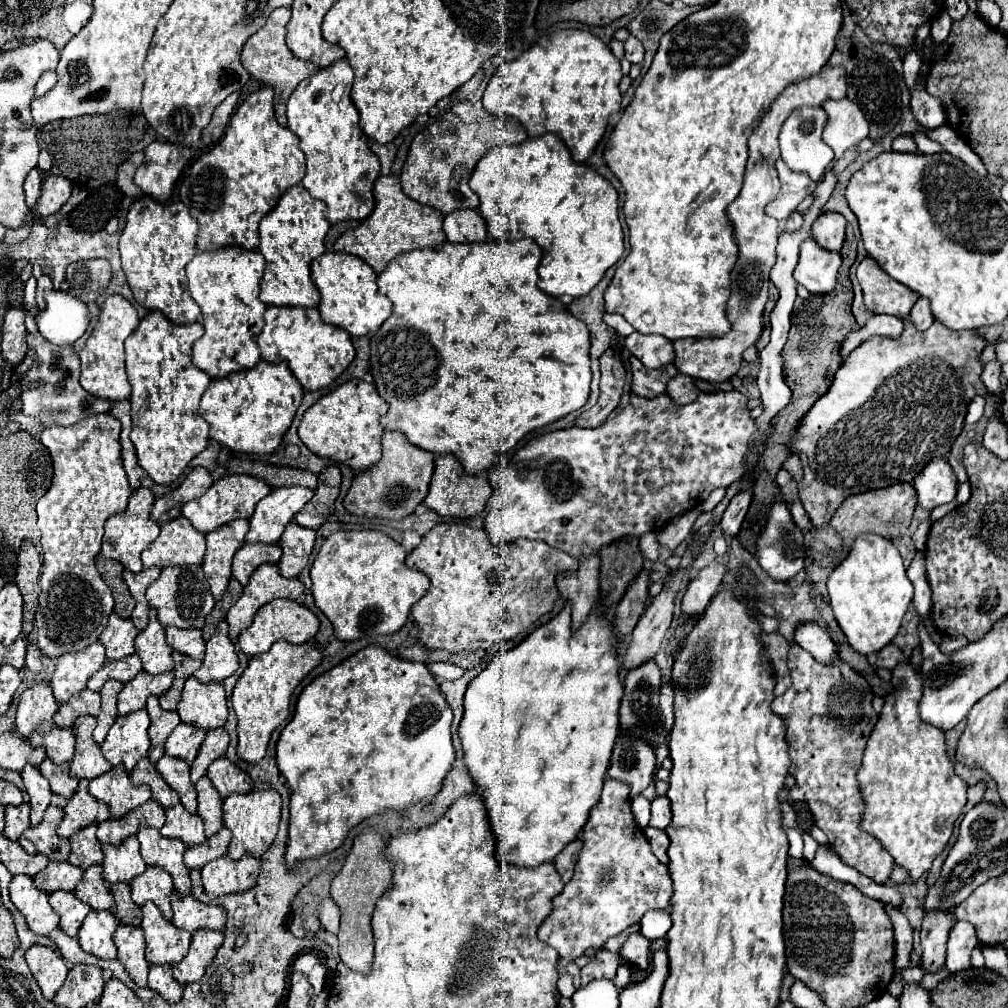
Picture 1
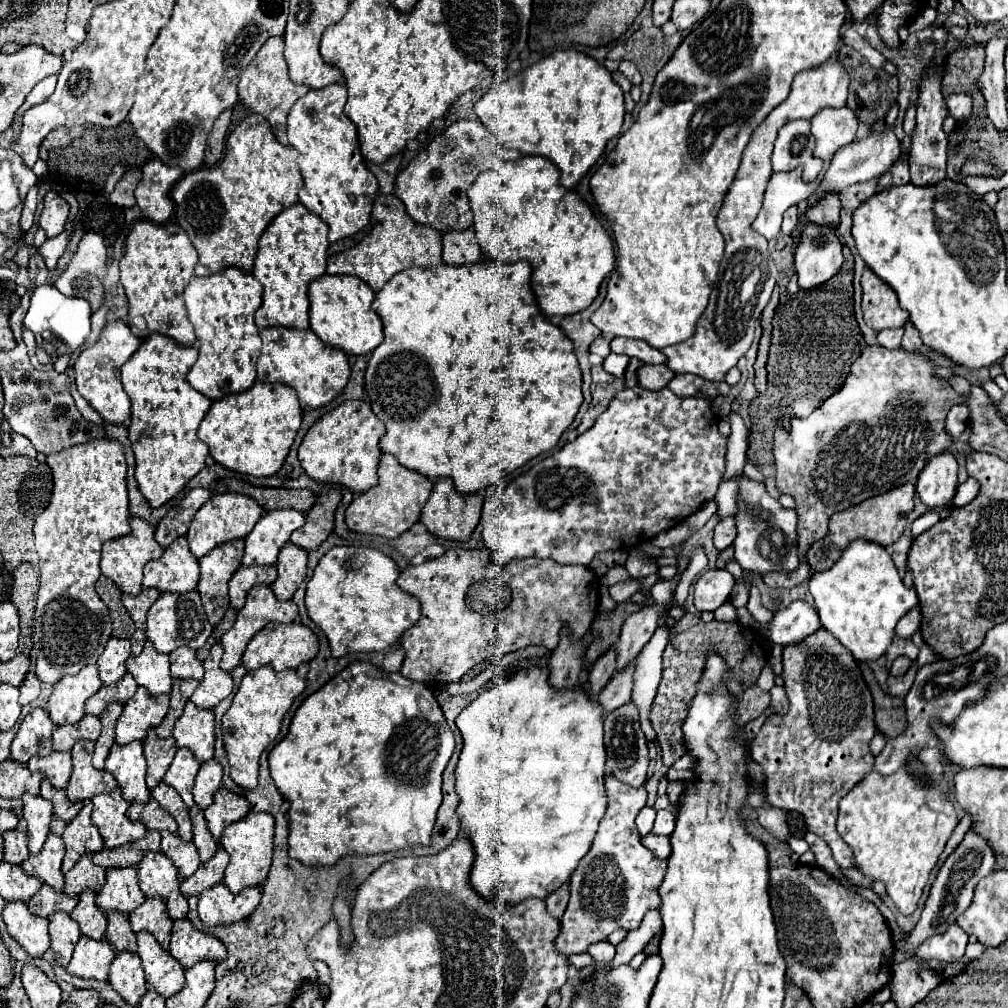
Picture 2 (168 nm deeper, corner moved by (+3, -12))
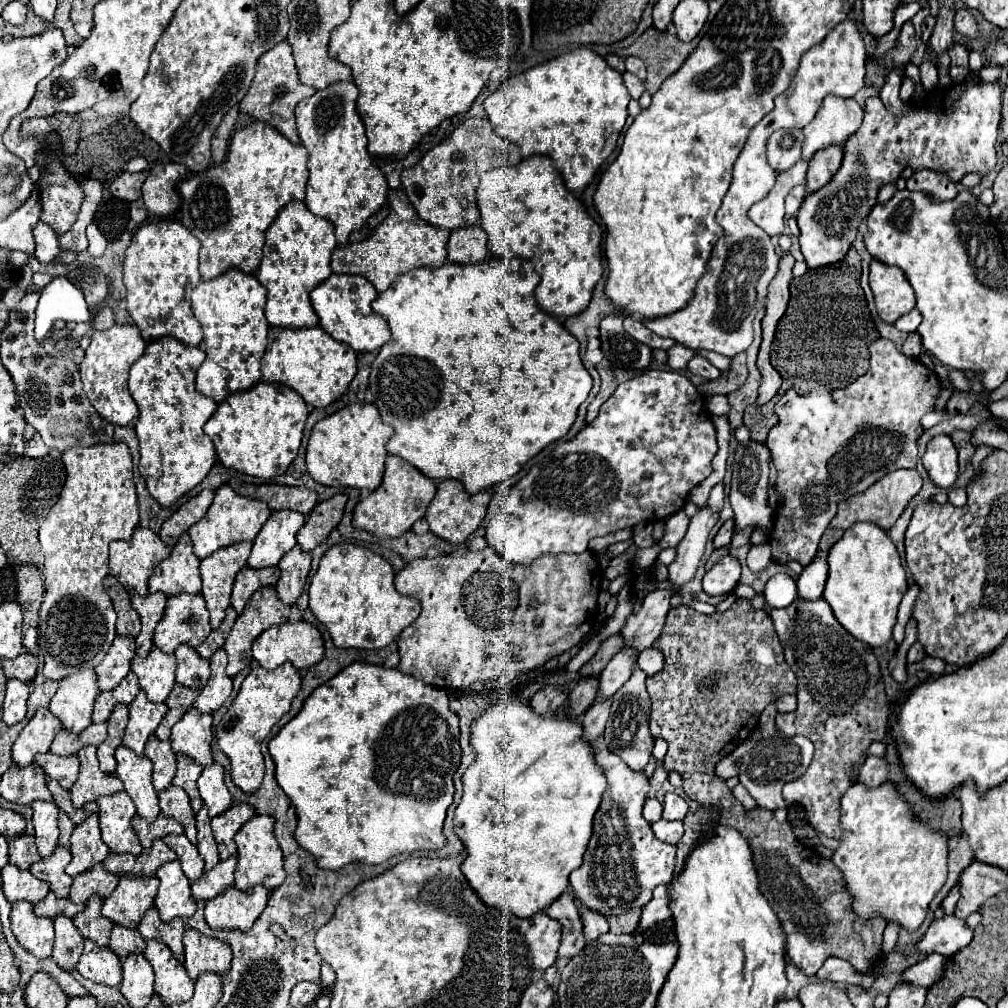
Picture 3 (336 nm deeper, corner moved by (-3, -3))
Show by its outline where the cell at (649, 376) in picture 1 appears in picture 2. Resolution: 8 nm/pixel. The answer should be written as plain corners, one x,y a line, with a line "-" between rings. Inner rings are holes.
644,365
638,371
638,383
648,389
662,389
672,381
674,373
666,365

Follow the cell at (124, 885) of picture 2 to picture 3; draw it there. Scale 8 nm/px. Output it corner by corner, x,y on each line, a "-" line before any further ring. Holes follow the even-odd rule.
120,876
116,890
104,900
102,916
126,928
136,928
138,920
142,920
144,912
154,904
156,888
156,876

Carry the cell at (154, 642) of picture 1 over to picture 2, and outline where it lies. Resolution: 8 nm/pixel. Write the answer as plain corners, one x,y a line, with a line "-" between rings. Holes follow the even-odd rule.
146,641
142,653
138,657
128,657
128,673
136,679
140,687
144,687
150,695
158,697
162,693
170,693
172,677
168,655
158,653
150,641

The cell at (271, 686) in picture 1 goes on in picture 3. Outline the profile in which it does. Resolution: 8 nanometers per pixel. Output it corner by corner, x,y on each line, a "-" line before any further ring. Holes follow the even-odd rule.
284,662
274,670
266,670
260,664
256,664
252,666
250,674
244,678
242,688
234,698
230,710
216,726
218,746
230,758
232,780
240,790
252,794
260,788
264,778
264,758
260,752
260,744
270,734
272,726
290,710
290,704
298,694
300,686
302,686
302,678
298,670
292,668
290,662

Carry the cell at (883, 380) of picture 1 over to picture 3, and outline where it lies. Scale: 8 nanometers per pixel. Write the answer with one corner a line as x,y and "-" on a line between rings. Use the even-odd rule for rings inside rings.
884,338
870,346
870,370
864,376
846,388
832,390
822,396
822,400
810,402
806,412
802,406
802,396
796,396
794,390
784,392
784,396
774,404
778,424
770,430
766,442
778,470
776,490
784,496
782,506
776,510
778,520
772,538
774,542
770,542
774,564
786,566
788,562
800,562
808,566
818,554
818,542
830,520
836,516
836,504
840,500
848,500
850,496
864,492
894,470
916,468
918,438
924,434
920,420
924,414
936,410
940,392
942,384
932,370
918,360
904,356
892,340

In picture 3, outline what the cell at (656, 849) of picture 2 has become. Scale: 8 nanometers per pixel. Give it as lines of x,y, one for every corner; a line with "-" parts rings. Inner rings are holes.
658,820
652,824
654,836
666,844
678,844
682,834
684,834
684,826
682,822
666,822
666,820

